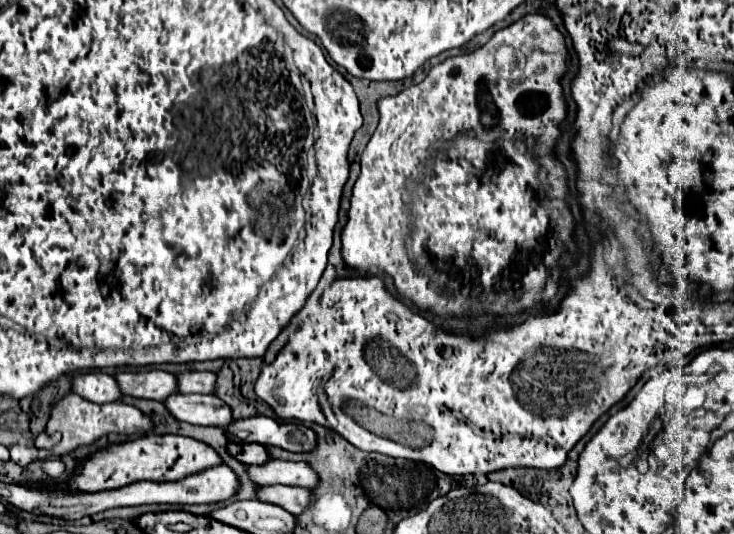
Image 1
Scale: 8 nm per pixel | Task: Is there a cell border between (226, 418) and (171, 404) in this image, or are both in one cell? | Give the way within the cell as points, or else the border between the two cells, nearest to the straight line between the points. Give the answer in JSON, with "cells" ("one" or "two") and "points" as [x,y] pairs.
{"cells":"one","points":[[199,413]]}

